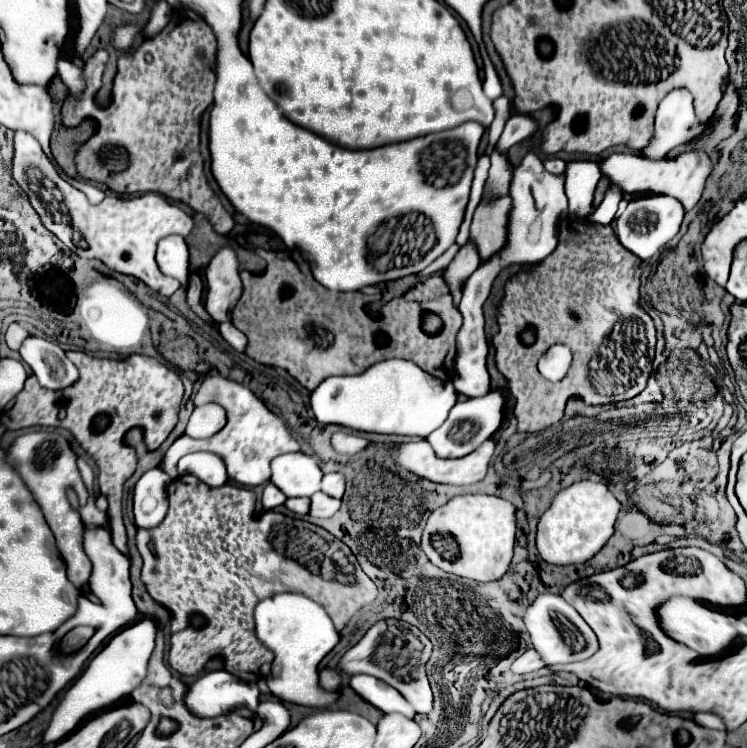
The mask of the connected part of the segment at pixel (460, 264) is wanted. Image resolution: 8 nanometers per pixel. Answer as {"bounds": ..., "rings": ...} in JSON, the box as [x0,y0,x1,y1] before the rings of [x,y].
{"bounds":[441,242,481,306],"rings":[[[469,242],[457,252],[457,256],[451,260],[451,264],[441,272],[441,278],[445,280],[449,294],[455,300],[455,306],[461,300],[461,288],[463,288],[465,280],[477,270],[479,262],[481,262],[481,258],[479,258],[475,246]]]}

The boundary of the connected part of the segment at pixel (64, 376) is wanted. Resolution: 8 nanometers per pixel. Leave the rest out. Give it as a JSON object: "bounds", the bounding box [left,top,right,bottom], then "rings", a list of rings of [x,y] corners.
{"bounds":[19,336,79,390],"rings":[[[29,336],[23,342],[19,354],[37,376],[39,386],[45,390],[63,390],[75,384],[75,380],[79,378],[77,368],[67,360],[59,344],[51,340]]]}

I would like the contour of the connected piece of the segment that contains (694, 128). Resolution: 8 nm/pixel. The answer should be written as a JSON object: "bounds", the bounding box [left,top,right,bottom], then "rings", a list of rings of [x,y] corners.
{"bounds":[641,88,709,158],"rings":[[[677,88],[669,92],[659,104],[655,116],[655,136],[647,148],[641,150],[645,158],[663,158],[667,152],[683,142],[689,142],[695,136],[705,134],[709,122],[699,124],[693,112],[691,92]]]}

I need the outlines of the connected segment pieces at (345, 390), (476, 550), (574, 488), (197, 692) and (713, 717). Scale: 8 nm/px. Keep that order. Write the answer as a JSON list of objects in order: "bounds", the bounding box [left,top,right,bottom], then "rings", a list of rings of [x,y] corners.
[{"bounds":[311,360,457,436],"rings":[[[383,360],[357,376],[331,376],[311,394],[311,408],[321,424],[337,424],[359,432],[429,436],[457,402],[451,382],[441,382],[409,360]]]},{"bounds":[421,496,517,582],"rings":[[[455,496],[429,516],[421,548],[435,566],[449,574],[471,578],[475,582],[499,580],[507,572],[513,558],[517,532],[515,512],[515,504],[499,496]]]},{"bounds":[537,480,621,566],"rings":[[[581,480],[557,492],[551,508],[541,516],[537,526],[537,550],[539,556],[557,566],[583,564],[591,560],[615,532],[615,520],[621,510],[621,502],[609,492],[603,482]]]},{"bounds":[185,670,261,718],"rings":[[[227,670],[207,672],[187,684],[185,706],[197,718],[215,718],[239,706],[257,710],[261,692],[255,682],[243,682]]]},{"bounds":[693,712,725,730],"rings":[[[703,712],[703,714],[695,714],[693,720],[705,728],[717,728],[717,730],[725,730],[725,724],[723,720],[717,716],[717,714],[711,714],[711,712]]]}]

